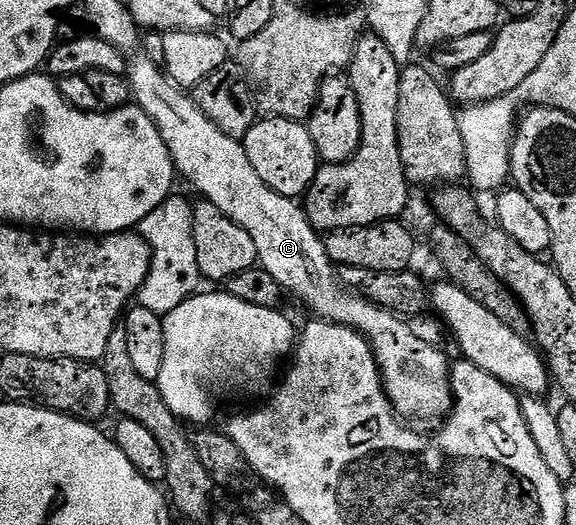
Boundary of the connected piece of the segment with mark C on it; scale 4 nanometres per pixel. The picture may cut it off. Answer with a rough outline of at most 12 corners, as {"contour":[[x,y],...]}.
{"contour":[[144,53],[131,99],[178,176],[316,318],[356,327],[398,416],[453,409],[451,359],[343,286],[296,199]]}

